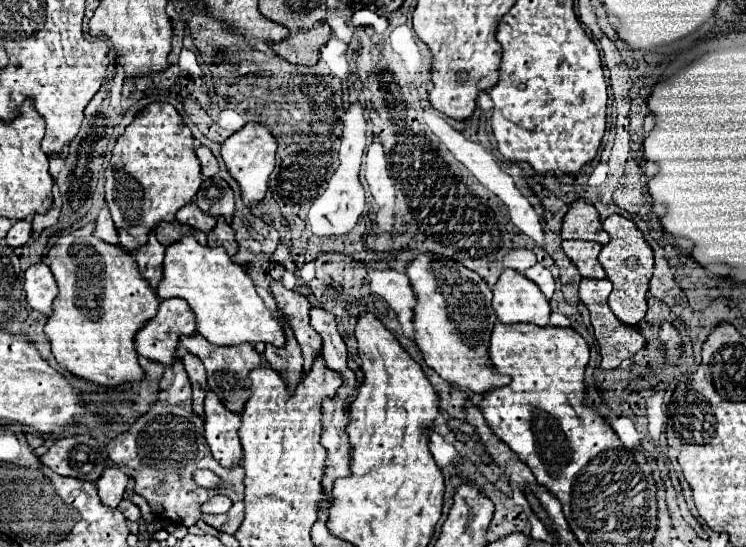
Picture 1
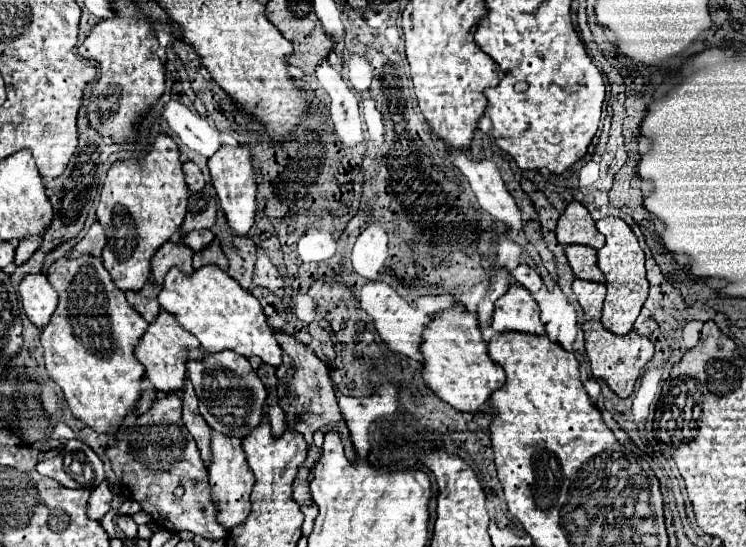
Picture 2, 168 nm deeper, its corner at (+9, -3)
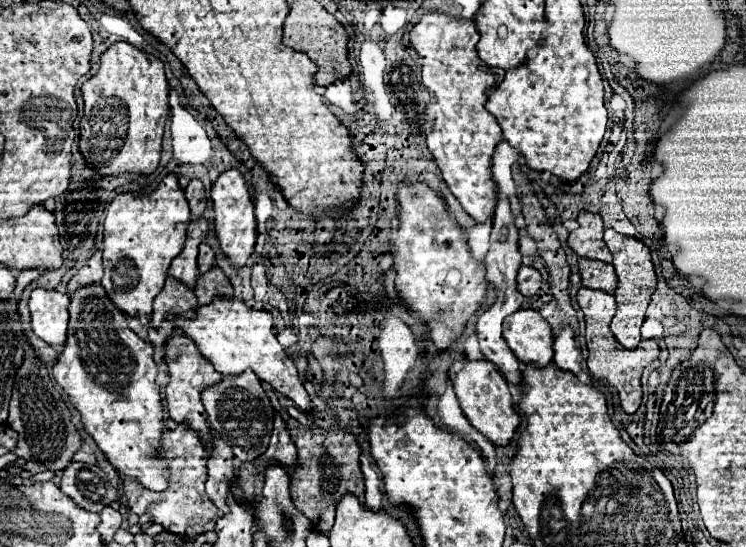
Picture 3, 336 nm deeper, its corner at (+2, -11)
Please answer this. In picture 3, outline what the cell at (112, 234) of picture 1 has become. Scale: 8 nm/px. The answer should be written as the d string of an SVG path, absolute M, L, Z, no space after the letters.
M96 251L90 259L88 259L88 263L70 279L70 283L68 283L68 295L72 295L72 291L78 291L78 287L84 287L84 285L90 285L90 283L98 283L100 279L102 279L102 273L104 273L104 269L102 269L102 251Z

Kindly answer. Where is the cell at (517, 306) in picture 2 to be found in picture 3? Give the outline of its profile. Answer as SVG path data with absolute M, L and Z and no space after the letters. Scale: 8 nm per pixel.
M518 309L504 319L504 339L514 355L536 367L546 367L552 361L554 335L546 319L534 309Z

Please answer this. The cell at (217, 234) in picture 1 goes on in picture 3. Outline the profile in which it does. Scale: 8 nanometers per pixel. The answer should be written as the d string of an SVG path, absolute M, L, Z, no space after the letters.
M214 267L208 273L198 277L194 293L198 297L198 305L206 305L206 303L214 301L214 297L228 297L230 299L232 297L232 285L224 277L222 269Z

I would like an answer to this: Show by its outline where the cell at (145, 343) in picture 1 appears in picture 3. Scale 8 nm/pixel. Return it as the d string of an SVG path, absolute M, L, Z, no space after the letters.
M182 333L174 335L164 347L166 347L166 365L170 375L170 383L166 385L166 405L170 411L170 417L176 423L186 423L188 427L194 427L194 431L198 431L198 437L202 437L204 445L210 445L210 439L206 439L206 435L210 435L210 427L206 423L206 409L200 401L200 395L206 387L220 383L222 375L214 371L208 359L202 357L198 347L194 347L194 341Z

